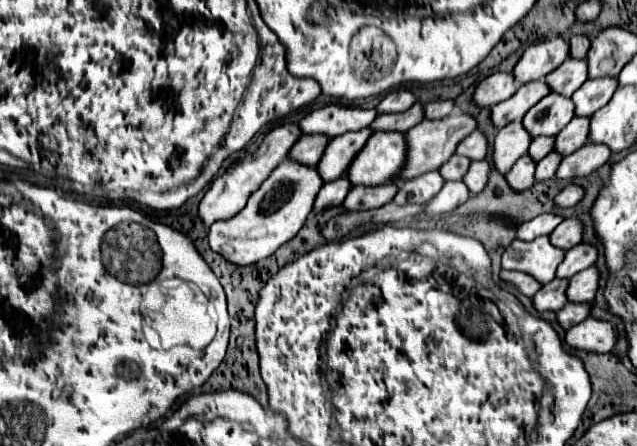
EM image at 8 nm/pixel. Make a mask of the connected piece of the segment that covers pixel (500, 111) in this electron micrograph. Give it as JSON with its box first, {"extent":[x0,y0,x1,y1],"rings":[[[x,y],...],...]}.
{"extent":[491,82,551,128],"rings":[[[529,82],[525,86],[519,86],[519,90],[505,102],[491,106],[491,122],[495,128],[503,128],[513,120],[521,120],[525,112],[537,104],[543,96],[547,96],[551,90],[545,82]]]}

